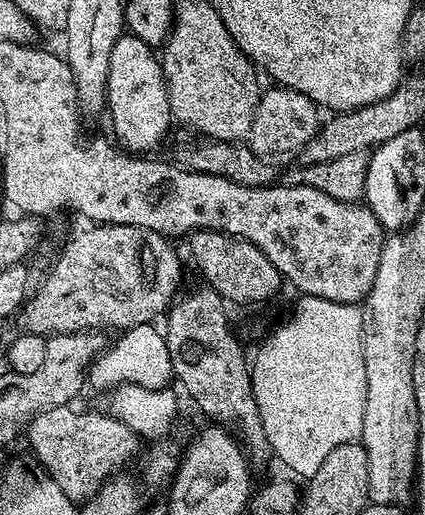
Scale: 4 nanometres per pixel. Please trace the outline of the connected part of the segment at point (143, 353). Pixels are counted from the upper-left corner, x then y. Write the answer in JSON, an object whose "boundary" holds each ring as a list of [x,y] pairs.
{"boundary":[[[150,322],[124,329],[115,343],[108,345],[95,357],[85,378],[95,390],[114,391],[120,386],[140,386],[150,390],[164,389],[173,378],[173,360],[169,356],[164,331]]]}

